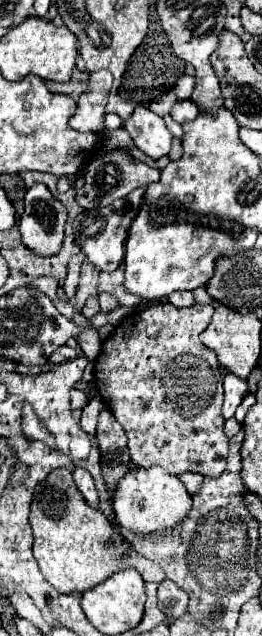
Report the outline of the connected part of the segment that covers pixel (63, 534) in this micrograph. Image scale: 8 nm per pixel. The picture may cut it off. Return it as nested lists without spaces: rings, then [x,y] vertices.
[[[59,469],[53,471],[51,475],[47,475],[45,481],[41,481],[35,487],[35,495],[31,501],[31,513],[29,513],[29,523],[33,527],[35,533],[35,543],[33,543],[33,555],[39,563],[39,569],[43,573],[43,577],[61,593],[73,593],[73,591],[87,591],[95,585],[99,585],[101,581],[105,581],[107,577],[111,577],[117,571],[123,569],[137,569],[143,577],[143,581],[155,581],[161,583],[165,579],[163,569],[157,563],[151,563],[149,559],[141,557],[127,541],[123,541],[123,537],[119,535],[119,531],[111,525],[111,521],[99,511],[99,509],[91,509],[83,495],[79,495],[73,475],[69,469]]]

